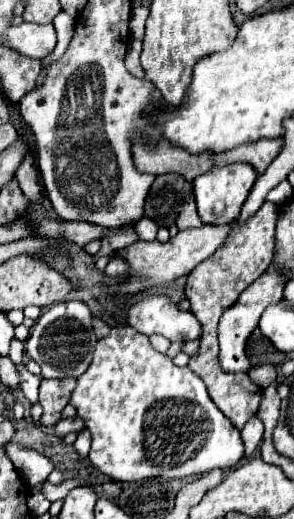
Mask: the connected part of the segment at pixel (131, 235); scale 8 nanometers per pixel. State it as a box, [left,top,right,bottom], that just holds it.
[100,227,138,256]

